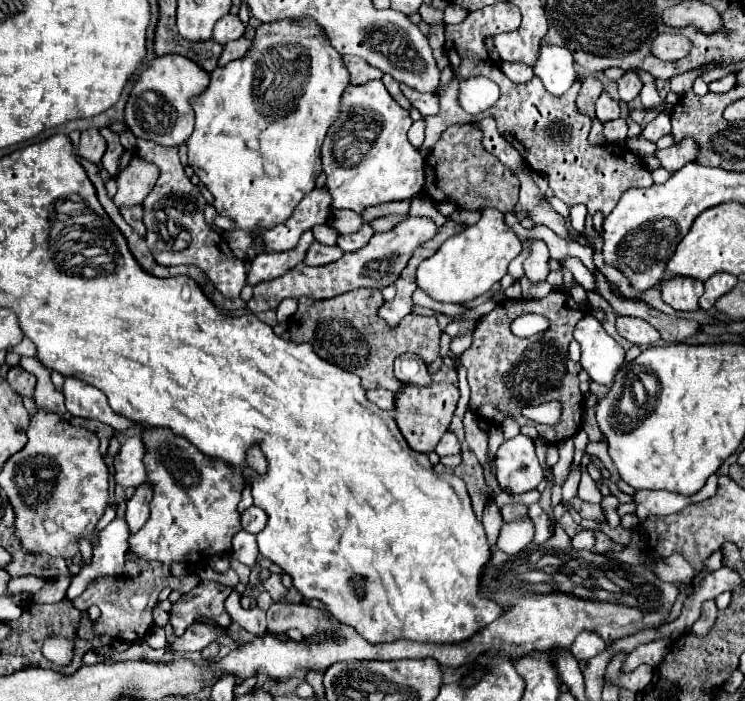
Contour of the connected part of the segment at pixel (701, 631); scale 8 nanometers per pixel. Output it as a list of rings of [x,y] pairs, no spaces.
[[[704,601],[702,605],[702,615],[700,619],[692,625],[692,633],[704,637],[710,633],[710,629],[714,627],[716,623],[716,617],[718,617],[718,607],[716,607],[716,601]]]

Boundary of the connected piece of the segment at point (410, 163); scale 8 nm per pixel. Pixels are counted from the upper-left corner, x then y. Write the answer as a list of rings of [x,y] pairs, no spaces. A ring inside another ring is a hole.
[[[382,81],[350,85],[344,91],[342,115],[328,131],[322,149],[322,167],[328,177],[326,187],[332,195],[332,207],[362,213],[368,205],[422,195],[426,181],[424,159],[408,141],[406,133],[410,127],[410,113],[392,99]]]

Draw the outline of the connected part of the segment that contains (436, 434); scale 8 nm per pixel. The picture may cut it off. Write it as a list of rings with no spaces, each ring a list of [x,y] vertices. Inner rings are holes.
[[[432,383],[430,387],[406,385],[402,391],[398,391],[396,423],[404,439],[414,451],[420,451],[420,453],[434,451],[440,437],[450,429],[450,421],[454,417],[458,399],[460,399],[460,391],[456,385],[450,385],[450,383]]]

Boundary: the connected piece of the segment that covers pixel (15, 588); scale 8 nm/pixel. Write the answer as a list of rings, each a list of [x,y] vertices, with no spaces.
[[[20,577],[8,583],[8,591],[10,593],[38,593],[44,587],[44,583],[46,581],[42,577]]]

